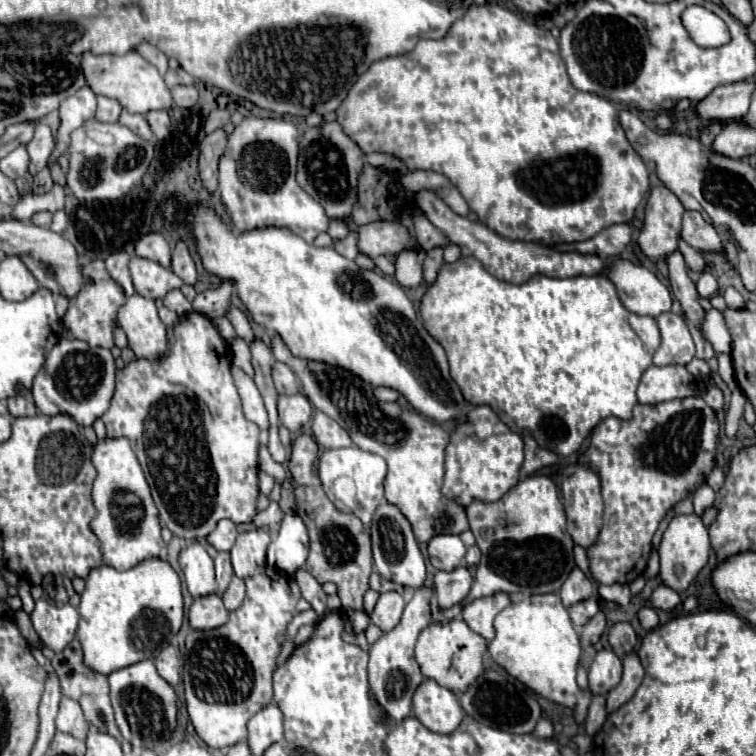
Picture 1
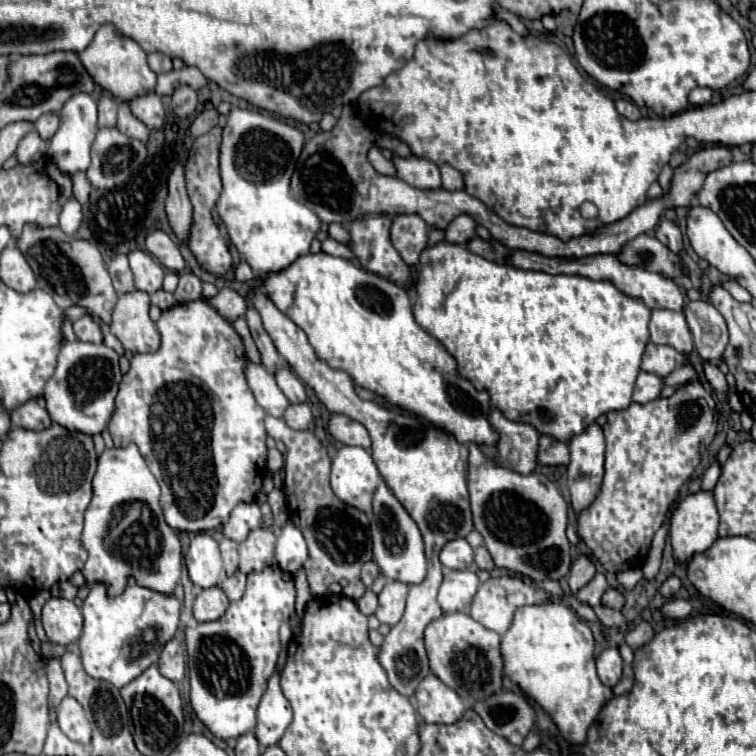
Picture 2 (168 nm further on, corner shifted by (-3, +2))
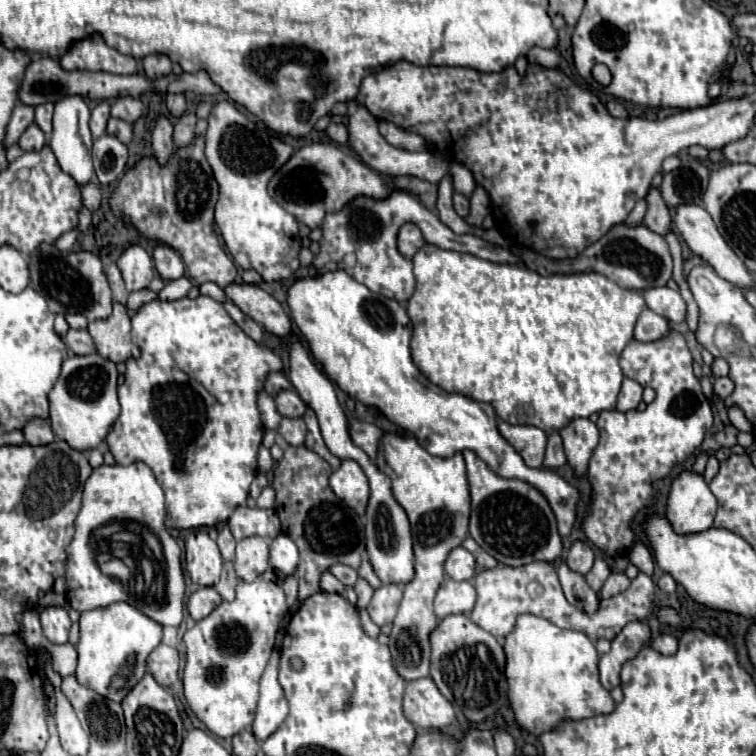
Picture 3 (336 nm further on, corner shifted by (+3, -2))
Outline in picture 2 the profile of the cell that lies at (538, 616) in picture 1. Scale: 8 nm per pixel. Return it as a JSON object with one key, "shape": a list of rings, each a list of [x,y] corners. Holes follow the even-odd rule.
{"shape":[[[551,601],[547,605],[527,605],[515,613],[509,631],[505,633],[505,645],[501,641],[501,653],[503,649],[505,675],[551,717],[551,721],[569,743],[583,743],[591,721],[597,717],[599,709],[613,697],[611,687],[605,687],[595,671],[595,639],[591,629],[583,621],[579,621],[579,617],[569,607],[557,601]]]}

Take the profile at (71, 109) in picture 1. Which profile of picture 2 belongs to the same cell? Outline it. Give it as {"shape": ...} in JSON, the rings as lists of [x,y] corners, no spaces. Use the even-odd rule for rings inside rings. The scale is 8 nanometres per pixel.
{"shape":[[[77,93],[63,105],[63,109],[59,111],[59,117],[61,117],[61,125],[59,125],[57,133],[53,135],[53,139],[49,141],[51,159],[67,175],[75,175],[77,171],[87,171],[91,165],[89,149],[91,149],[91,143],[97,133],[97,103],[95,103],[95,99],[89,93]]]}

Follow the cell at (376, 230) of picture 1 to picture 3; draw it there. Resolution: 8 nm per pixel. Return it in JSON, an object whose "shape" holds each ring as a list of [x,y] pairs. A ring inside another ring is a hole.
{"shape":[[[405,223],[399,231],[399,237],[397,237],[399,253],[405,259],[411,259],[417,253],[417,249],[421,249],[423,245],[425,245],[425,239],[423,239],[419,227],[415,223]]]}

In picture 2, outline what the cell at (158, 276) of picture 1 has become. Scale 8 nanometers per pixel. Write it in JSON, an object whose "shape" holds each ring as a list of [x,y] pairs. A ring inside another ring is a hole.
{"shape":[[[131,251],[129,253],[129,265],[135,277],[135,287],[145,293],[155,293],[161,289],[163,283],[163,267],[155,257],[147,251]]]}

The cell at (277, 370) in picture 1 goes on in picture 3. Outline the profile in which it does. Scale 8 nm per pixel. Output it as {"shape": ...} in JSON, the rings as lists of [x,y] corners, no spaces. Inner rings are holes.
{"shape":[[[293,389],[279,391],[275,397],[275,403],[277,403],[279,413],[285,417],[301,417],[307,409],[307,405],[301,401],[301,397],[297,397],[297,391]]]}

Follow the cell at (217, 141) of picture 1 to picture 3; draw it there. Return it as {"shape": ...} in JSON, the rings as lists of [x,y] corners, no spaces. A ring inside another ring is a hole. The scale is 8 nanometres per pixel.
{"shape":[[[201,135],[195,137],[191,145],[177,149],[165,167],[157,169],[157,161],[153,157],[139,161],[121,177],[119,187],[111,197],[111,209],[125,217],[145,237],[173,247],[181,255],[187,267],[187,275],[199,285],[203,281],[211,281],[219,287],[227,287],[235,279],[237,269],[231,257],[227,257],[227,253],[219,245],[213,229],[217,181],[203,149],[205,137]]]}

